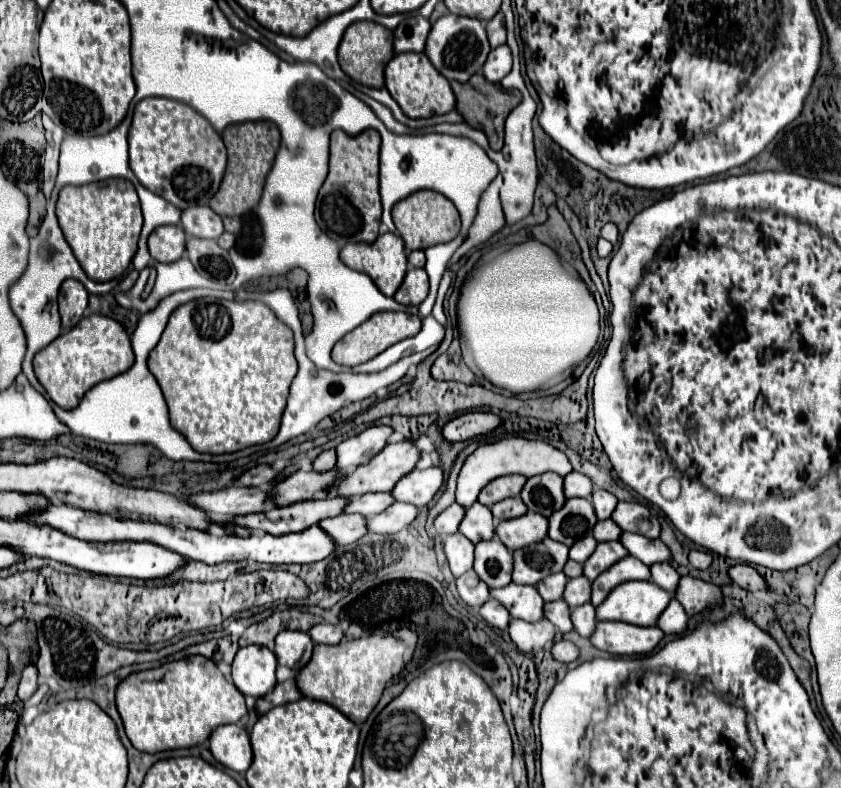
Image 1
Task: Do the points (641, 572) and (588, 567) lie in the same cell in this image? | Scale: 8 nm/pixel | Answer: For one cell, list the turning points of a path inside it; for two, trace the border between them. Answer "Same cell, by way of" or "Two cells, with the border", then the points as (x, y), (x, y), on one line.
Two cells, with the border (592, 581), (595, 581), (599, 574), (606, 572), (613, 564), (630, 555)

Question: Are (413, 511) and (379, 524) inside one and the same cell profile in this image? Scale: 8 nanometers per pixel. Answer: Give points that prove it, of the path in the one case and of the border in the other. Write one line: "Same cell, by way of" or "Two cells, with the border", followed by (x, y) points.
Same cell, by way of (396, 515)

